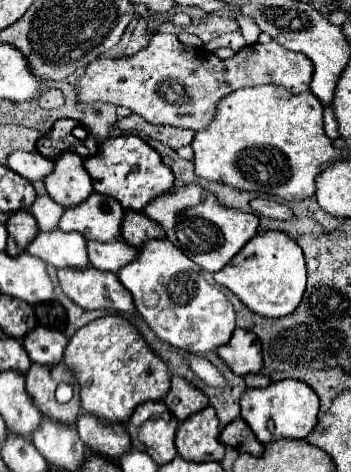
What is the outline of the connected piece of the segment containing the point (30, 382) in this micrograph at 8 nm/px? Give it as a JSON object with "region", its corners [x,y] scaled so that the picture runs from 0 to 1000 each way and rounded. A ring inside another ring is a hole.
{"region":[[[94,769],[71,794],[71,820],[77,837],[94,845],[123,883],[168,892],[179,900],[214,900],[225,883],[225,841],[214,837],[179,858],[157,845],[157,824],[185,803],[208,803],[208,794],[179,778],[179,769],[162,769],[157,778],[123,778]]]}

